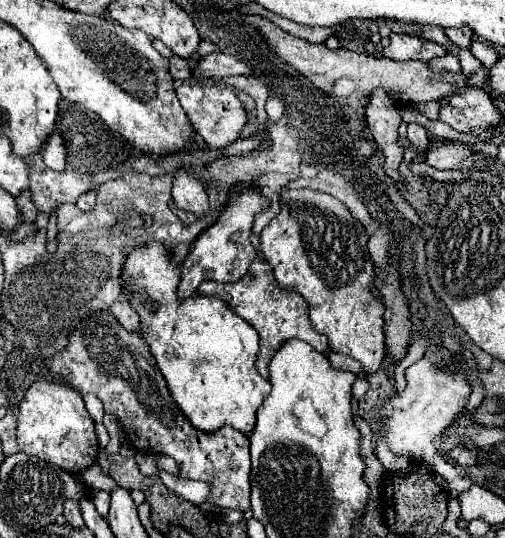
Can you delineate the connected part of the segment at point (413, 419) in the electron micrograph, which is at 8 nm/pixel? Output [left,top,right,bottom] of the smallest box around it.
[375,348,473,498]

